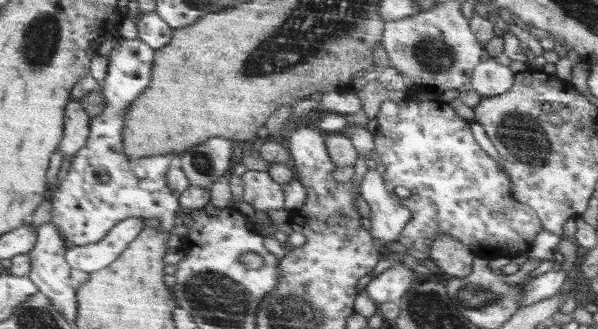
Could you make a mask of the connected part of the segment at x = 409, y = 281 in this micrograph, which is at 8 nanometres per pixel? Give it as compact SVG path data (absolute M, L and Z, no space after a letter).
M401 263L373 277L364 290L376 306L388 302L399 302L400 298L415 286L414 279L414 271L405 263Z

